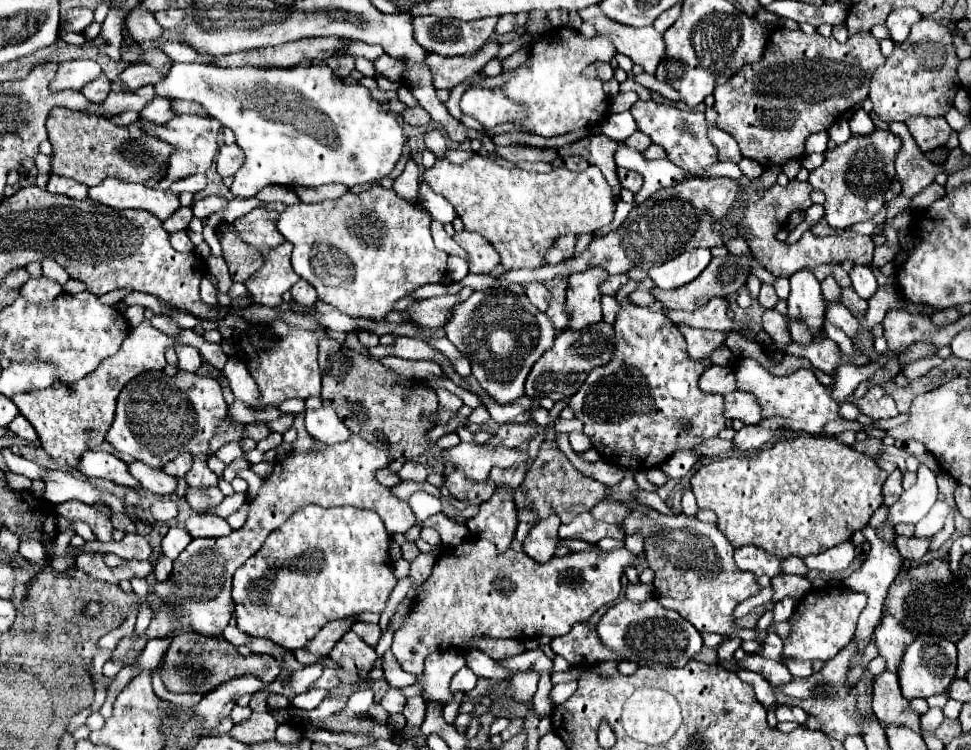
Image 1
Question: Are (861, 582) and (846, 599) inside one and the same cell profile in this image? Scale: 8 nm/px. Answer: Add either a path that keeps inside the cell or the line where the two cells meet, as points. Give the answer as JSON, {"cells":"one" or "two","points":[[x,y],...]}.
{"cells":"two","points":[[840,585],[856,592],[863,592],[868,597],[866,607],[862,610],[857,621],[855,638]]}

